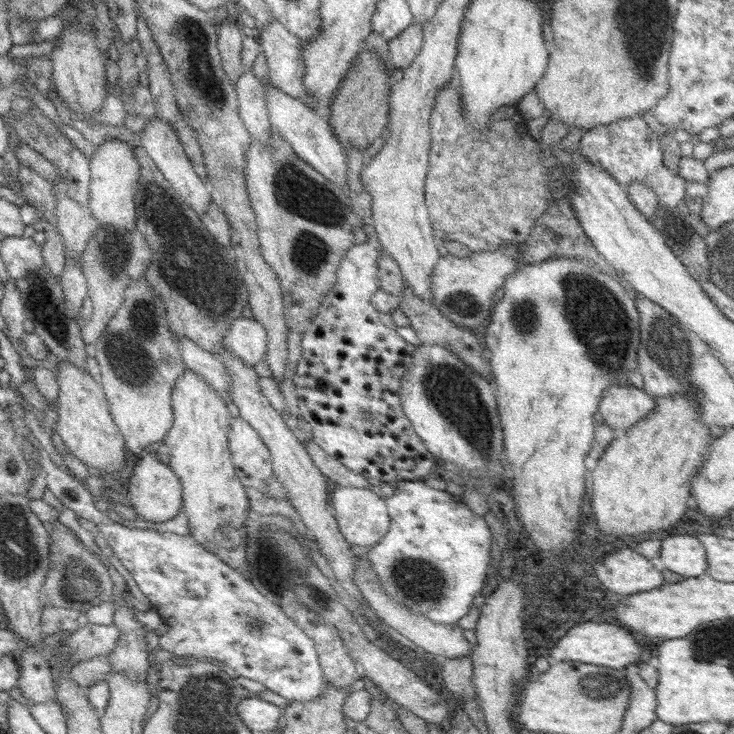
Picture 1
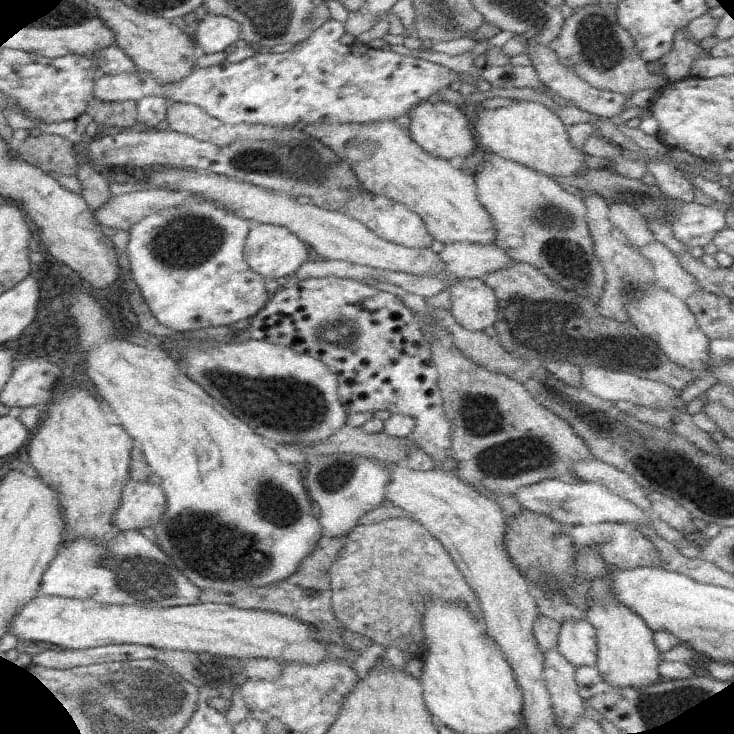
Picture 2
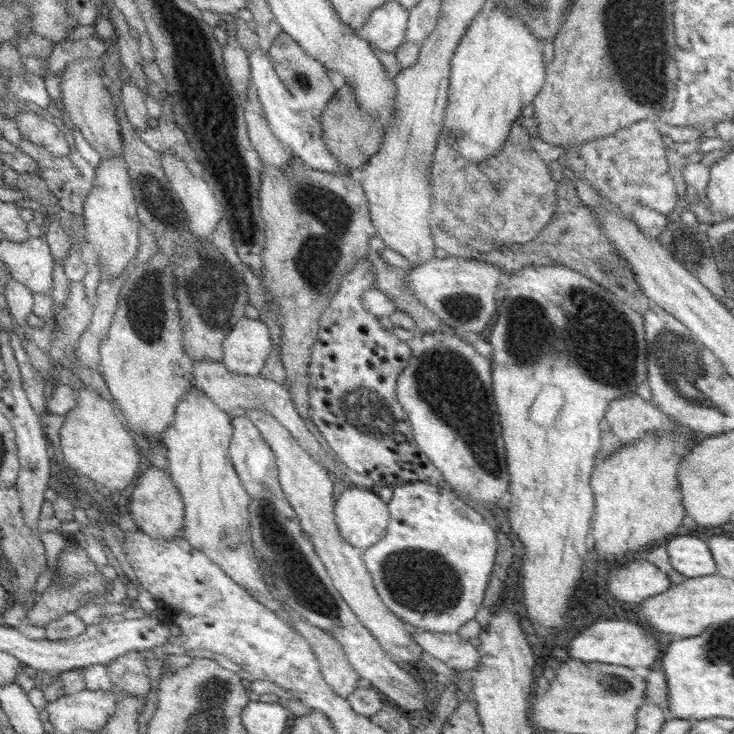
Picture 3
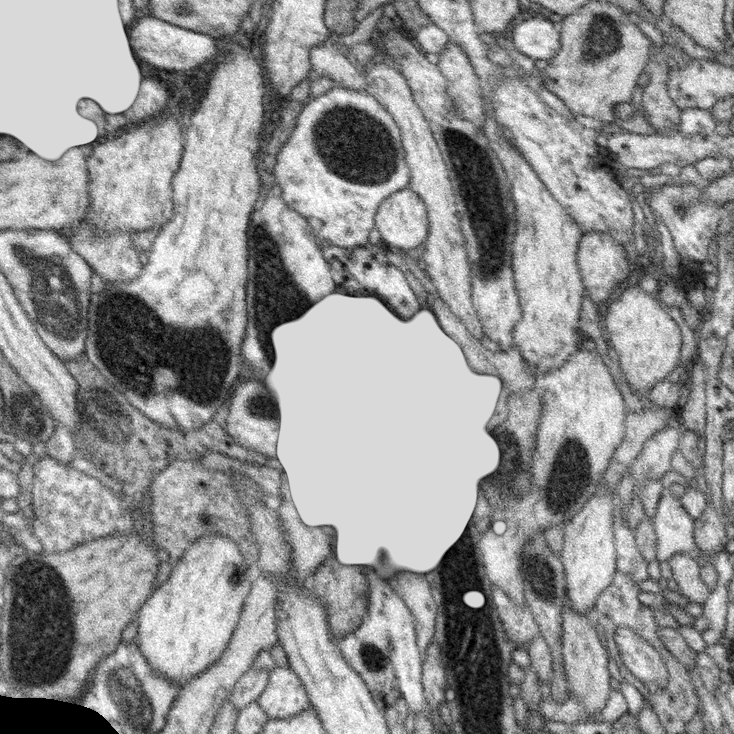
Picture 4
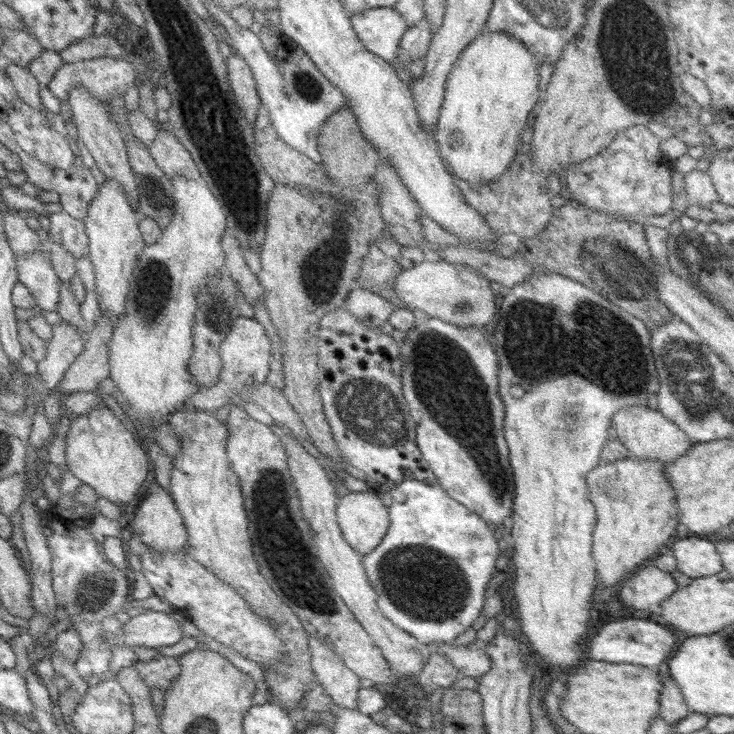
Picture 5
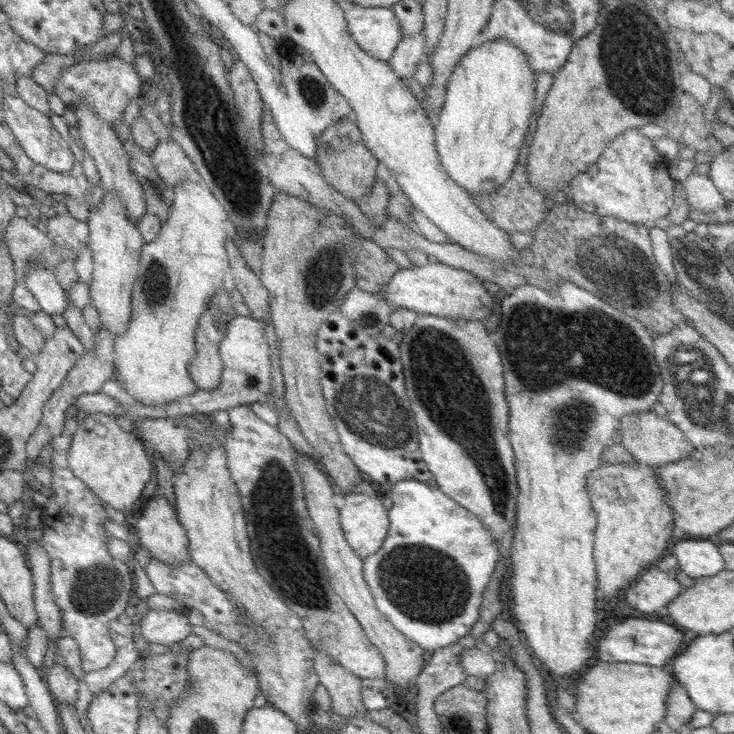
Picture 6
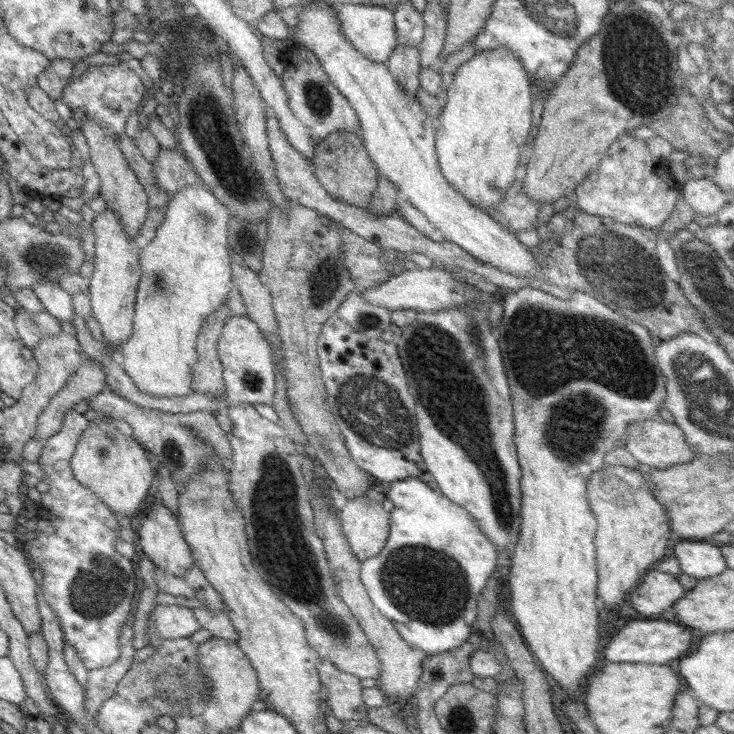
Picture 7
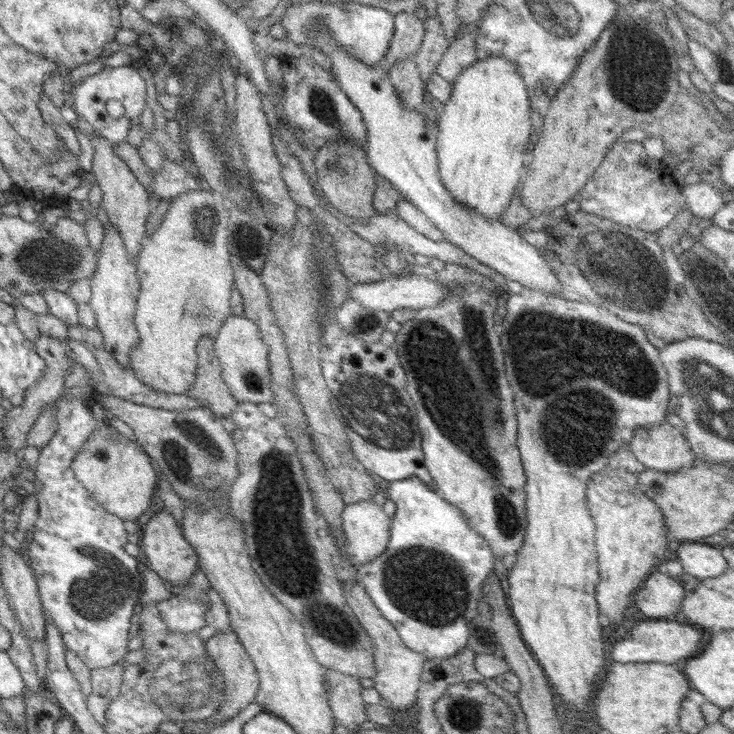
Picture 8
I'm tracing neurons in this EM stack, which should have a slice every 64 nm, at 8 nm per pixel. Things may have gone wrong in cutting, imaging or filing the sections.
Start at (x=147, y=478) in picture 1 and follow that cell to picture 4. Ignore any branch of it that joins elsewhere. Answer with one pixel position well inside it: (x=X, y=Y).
(x=603, y=263)

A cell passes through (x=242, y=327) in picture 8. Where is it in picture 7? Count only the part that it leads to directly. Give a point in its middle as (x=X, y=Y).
(x=248, y=363)

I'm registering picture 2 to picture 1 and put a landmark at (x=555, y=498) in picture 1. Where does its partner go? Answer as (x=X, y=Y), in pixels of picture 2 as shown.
(x=139, y=392)

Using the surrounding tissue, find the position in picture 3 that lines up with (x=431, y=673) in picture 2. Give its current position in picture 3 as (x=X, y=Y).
(x=520, y=94)

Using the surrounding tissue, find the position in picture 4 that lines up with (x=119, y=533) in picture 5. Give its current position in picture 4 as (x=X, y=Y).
(x=643, y=253)

